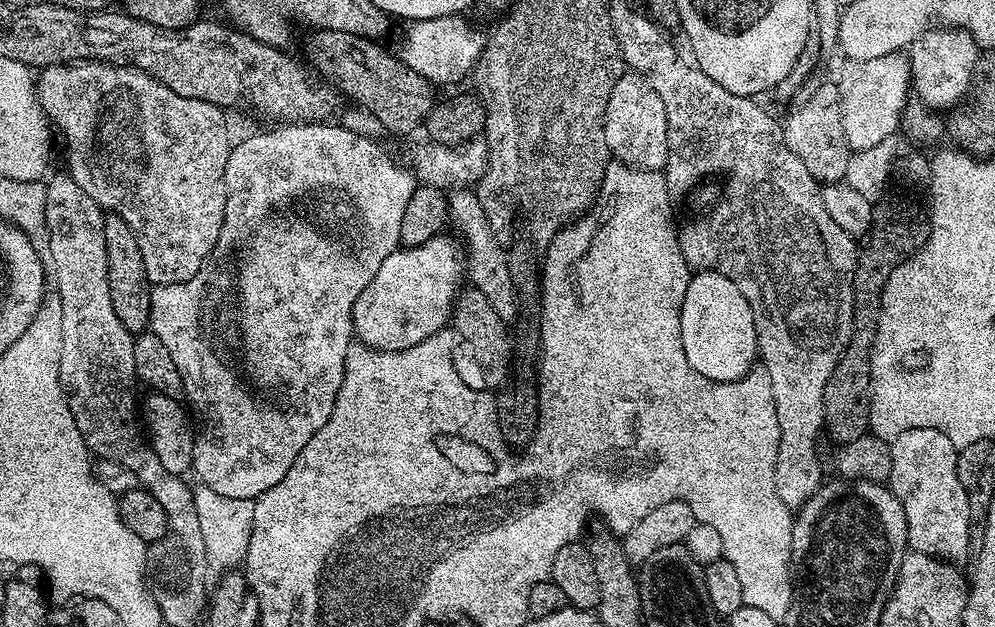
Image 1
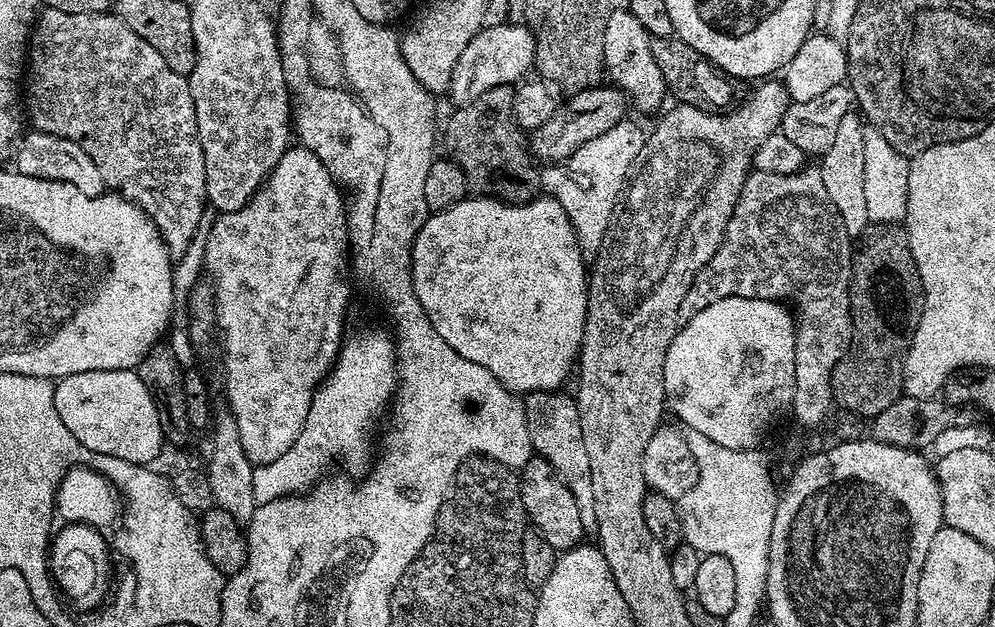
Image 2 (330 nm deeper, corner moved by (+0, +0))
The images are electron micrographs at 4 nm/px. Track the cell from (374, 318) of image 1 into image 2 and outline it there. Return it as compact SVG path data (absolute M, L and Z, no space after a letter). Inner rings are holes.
M469 198L458 202L458 206L450 206L450 210L433 212L427 222L418 230L414 238L412 251L412 285L418 302L422 302L422 310L426 310L426 318L447 344L456 344L456 349L466 360L480 360L480 366L486 366L513 394L531 394L533 392L554 392L563 389L564 379L573 375L574 365L580 354L580 343L584 337L584 327L588 321L588 277L589 269L584 268L585 253L580 250L574 226L562 210L558 201L551 198L537 198L528 204L506 204L503 200L491 198Z

